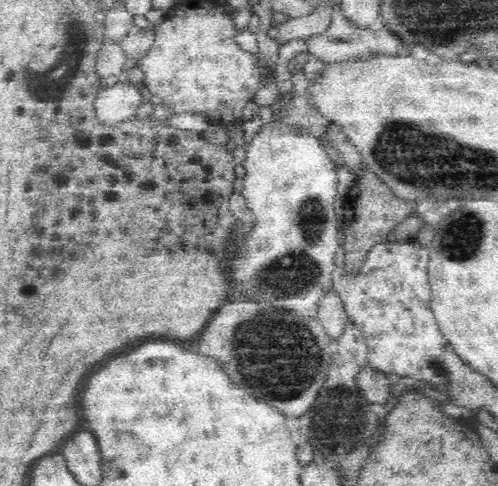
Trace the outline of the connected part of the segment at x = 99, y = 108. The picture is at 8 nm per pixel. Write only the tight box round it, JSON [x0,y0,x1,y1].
[96,81,144,124]

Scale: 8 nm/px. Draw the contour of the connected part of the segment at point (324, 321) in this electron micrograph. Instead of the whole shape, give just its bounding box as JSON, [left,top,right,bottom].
[316,289,348,344]

